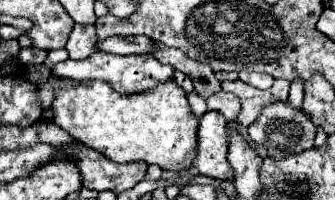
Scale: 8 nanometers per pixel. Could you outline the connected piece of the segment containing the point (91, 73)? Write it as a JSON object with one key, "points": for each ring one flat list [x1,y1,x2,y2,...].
{"points":[[96,51,92,53,92,57,84,59,84,61,64,61,58,63,52,69,54,75,58,77,68,77,68,79,78,79,78,81,90,81,90,79,98,79,98,81,108,81,112,85,112,89,120,95,132,95,132,93,142,93,146,89,156,87,158,83,164,83,172,77,174,69,170,65,162,65,160,61,152,59,152,57,136,57,136,55,128,55,128,57,120,57,120,55,112,55,112,53,104,53,104,51]]}

